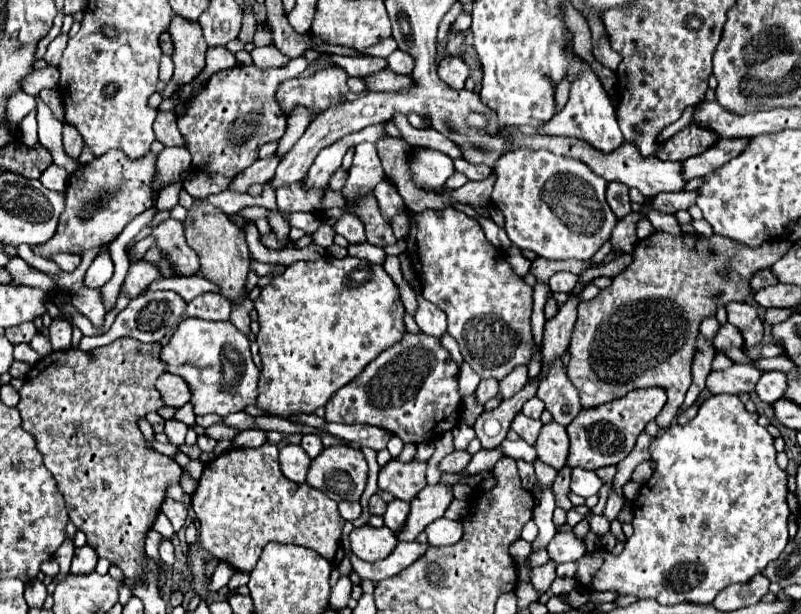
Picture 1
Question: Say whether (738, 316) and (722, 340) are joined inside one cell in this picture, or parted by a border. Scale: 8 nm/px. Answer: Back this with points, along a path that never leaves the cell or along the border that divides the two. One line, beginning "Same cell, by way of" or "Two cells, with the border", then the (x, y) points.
Two cells, with the border (728, 322), (734, 325), (734, 327), (737, 327), (738, 331), (740, 331), (740, 333), (742, 334), (744, 340), (744, 348)

